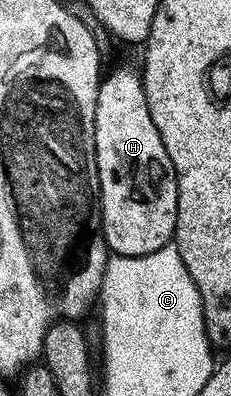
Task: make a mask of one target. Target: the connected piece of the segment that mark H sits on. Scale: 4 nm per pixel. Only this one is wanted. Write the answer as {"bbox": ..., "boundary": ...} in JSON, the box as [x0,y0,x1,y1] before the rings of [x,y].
{"bbox":[94,69,178,257],"boundary":[[[118,69],[111,77],[106,75],[101,78],[96,99],[96,119],[94,120],[94,162],[98,168],[98,203],[102,216],[102,237],[106,240],[107,250],[111,254],[118,254],[122,257],[138,257],[169,246],[174,239],[176,207],[178,206],[176,171],[172,167],[172,159],[168,155],[168,151],[164,151],[164,139],[160,139],[160,131],[156,131],[156,123],[152,123],[152,115],[148,111],[148,103],[142,90],[142,78],[135,70],[133,73],[130,69]]]}

